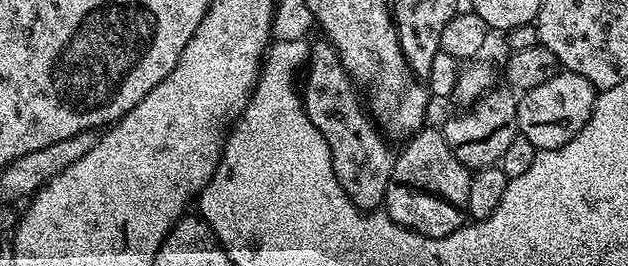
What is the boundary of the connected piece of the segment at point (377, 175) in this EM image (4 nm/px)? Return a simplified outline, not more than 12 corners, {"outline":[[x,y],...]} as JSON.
{"outline":[[316,41],[303,111],[356,207],[376,211],[394,149],[331,43]]}

